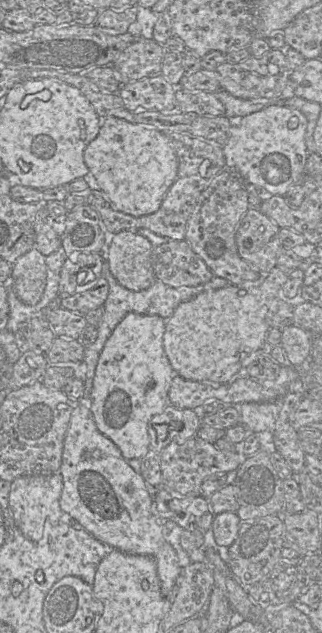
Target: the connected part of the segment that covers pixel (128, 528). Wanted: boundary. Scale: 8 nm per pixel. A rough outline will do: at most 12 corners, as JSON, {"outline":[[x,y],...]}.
{"outline":[[81,401],[59,473],[62,511],[113,549],[182,569],[146,482]]}

